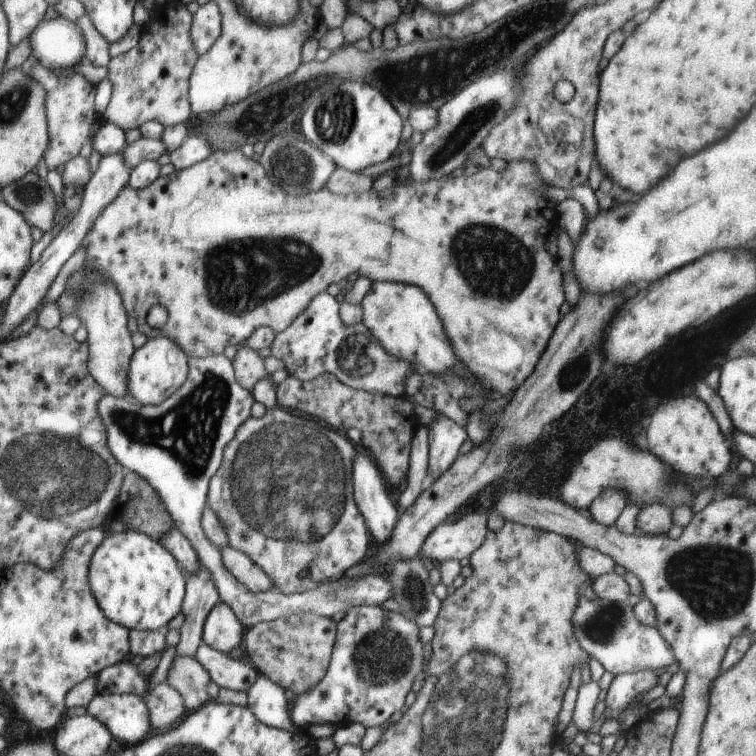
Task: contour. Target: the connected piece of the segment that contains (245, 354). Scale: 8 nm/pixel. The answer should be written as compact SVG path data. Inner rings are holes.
M244 345L237 350L234 359L235 377L245 389L251 390L256 382L266 377L265 359Z

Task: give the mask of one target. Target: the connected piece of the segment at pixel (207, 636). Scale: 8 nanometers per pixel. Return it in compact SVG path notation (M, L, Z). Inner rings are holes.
M219 601L208 614L203 626L203 642L210 648L233 655L232 652L242 639L246 638L243 622L234 614L234 610Z

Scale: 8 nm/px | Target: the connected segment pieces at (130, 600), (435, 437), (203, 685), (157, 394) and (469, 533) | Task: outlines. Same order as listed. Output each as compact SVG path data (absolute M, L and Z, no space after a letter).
M134 528L121 535L106 534L88 566L88 582L100 608L116 624L144 631L164 630L183 610L187 592L187 575L175 555L160 540Z
M438 412L438 418L430 422L429 431L429 460L426 485L438 480L450 468L450 464L458 456L458 448L466 440L466 430L458 426L454 420L446 418Z
M175 656L166 678L166 682L182 696L187 712L194 712L212 700L208 694L210 681L210 675L195 656Z
M158 336L146 341L144 346L137 348L131 359L129 372L129 385L131 386L131 400L150 406L162 404L164 400L171 398L187 380L186 374L190 374L190 358L186 358L186 352L179 342L168 336Z
M468 514L454 522L446 521L436 526L426 537L420 557L429 566L446 560L468 558L484 544L488 531L484 514Z

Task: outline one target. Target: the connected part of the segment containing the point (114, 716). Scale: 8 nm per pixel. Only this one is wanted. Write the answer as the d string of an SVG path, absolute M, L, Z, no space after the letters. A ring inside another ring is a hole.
M99 694L88 703L87 714L103 721L110 729L114 740L118 740L124 747L134 746L148 737L152 731L150 713L146 706L145 697L138 694Z

